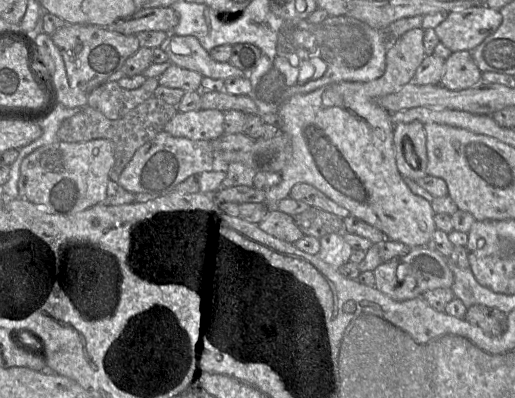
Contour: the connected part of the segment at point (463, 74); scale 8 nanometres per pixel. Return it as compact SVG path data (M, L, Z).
M453 52L445 62L440 85L451 91L461 91L481 83L482 72L471 52Z

